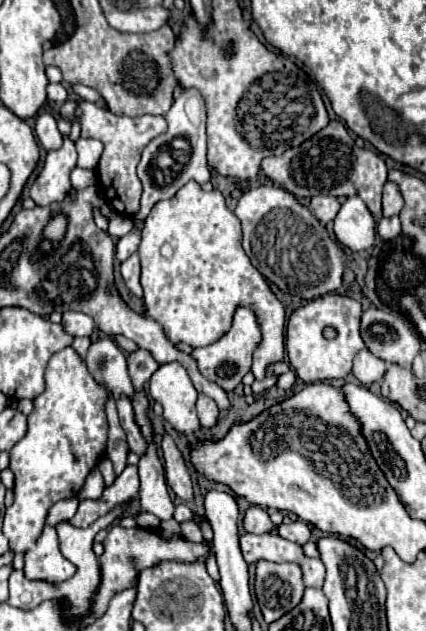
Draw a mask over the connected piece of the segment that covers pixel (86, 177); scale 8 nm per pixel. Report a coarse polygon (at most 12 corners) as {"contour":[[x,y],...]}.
{"contour":[[75,167],[71,183],[75,189],[95,185],[95,173]]}

